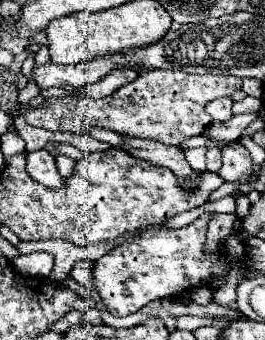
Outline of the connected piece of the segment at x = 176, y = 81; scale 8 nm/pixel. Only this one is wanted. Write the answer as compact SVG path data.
M145 70L137 80L121 86L111 96L101 100L93 98L49 98L45 106L29 110L25 120L31 126L45 130L63 130L87 134L89 128L103 126L117 134L127 134L135 138L151 138L169 146L177 146L183 138L199 136L209 124L211 116L205 112L205 104L211 98L221 98L237 92L241 80L235 76L211 76L211 74L187 74L187 72L169 72L169 70Z

